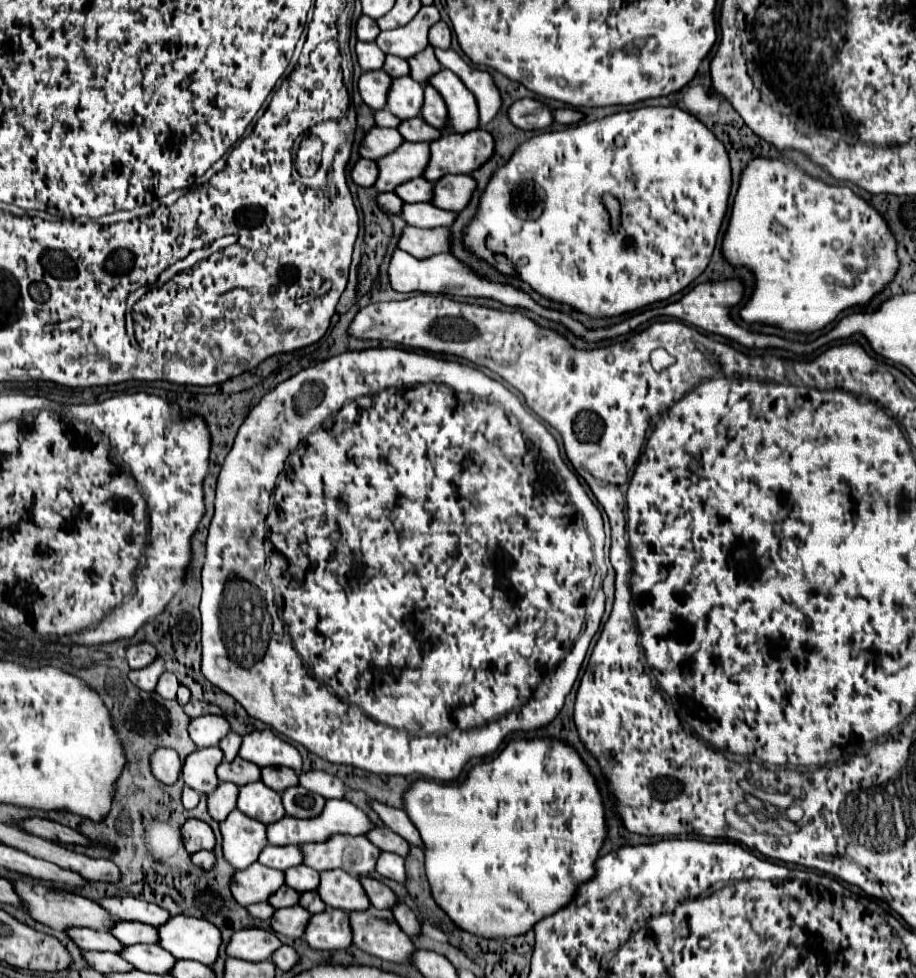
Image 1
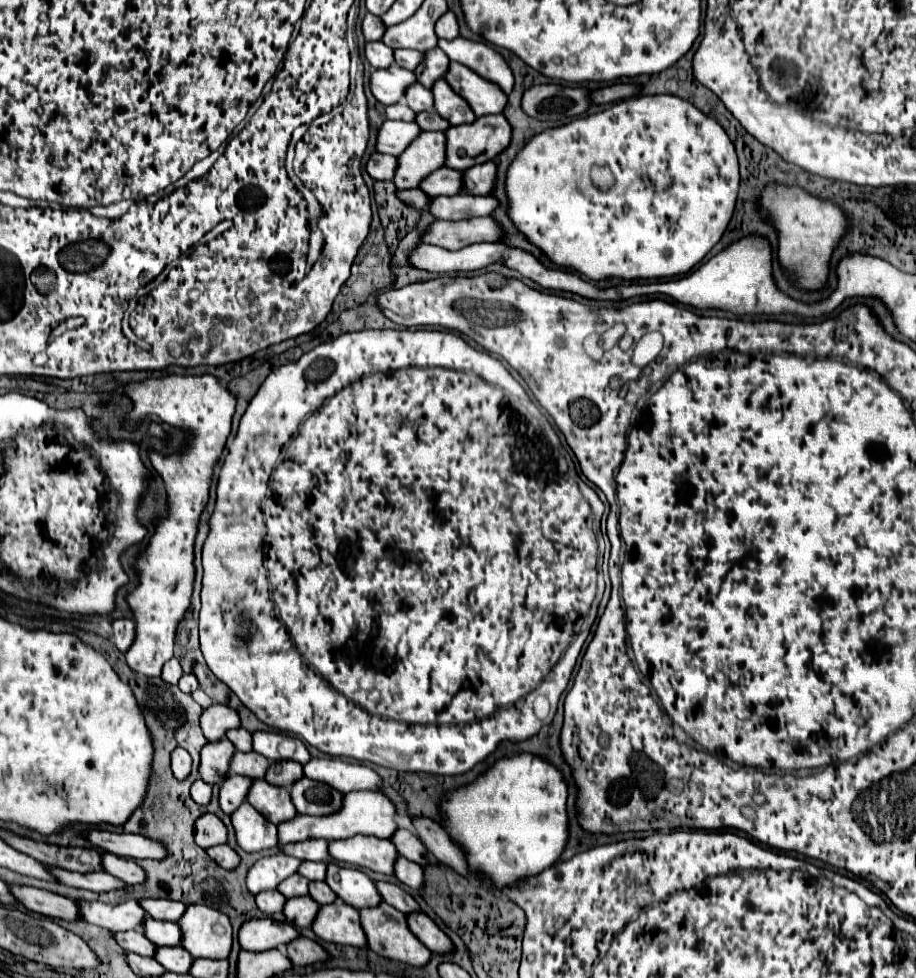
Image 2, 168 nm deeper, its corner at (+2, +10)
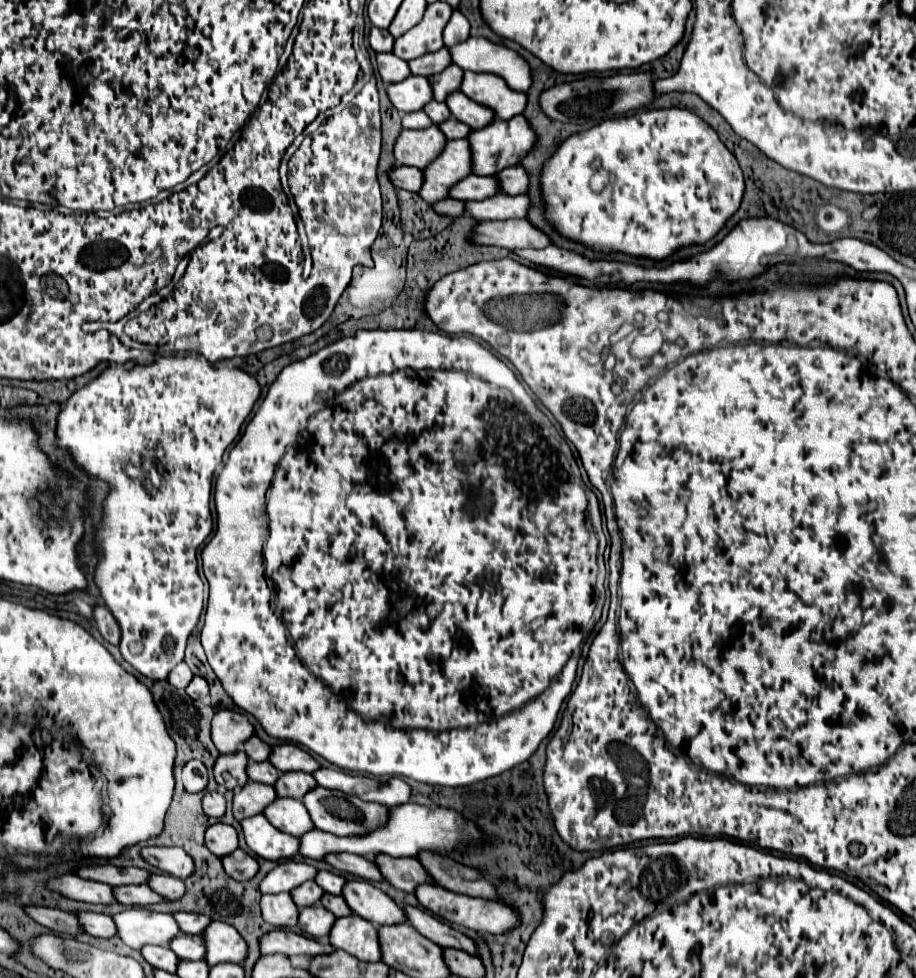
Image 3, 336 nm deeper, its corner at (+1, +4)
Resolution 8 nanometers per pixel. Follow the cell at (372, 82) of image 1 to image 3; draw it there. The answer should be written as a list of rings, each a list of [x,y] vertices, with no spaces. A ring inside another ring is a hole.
[[[410,75],[396,85],[388,85],[388,97],[392,105],[404,113],[420,111],[424,105],[430,103],[430,99],[434,99],[428,79],[418,75]]]

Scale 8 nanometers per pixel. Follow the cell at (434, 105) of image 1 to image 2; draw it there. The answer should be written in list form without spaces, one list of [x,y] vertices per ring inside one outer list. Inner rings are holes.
[[[437,79],[437,83],[433,83],[433,99],[435,99],[435,111],[447,119],[451,125],[463,125],[463,123],[473,123],[475,121],[475,113],[471,111],[471,107],[465,103],[465,99],[461,99],[447,83],[445,79]]]

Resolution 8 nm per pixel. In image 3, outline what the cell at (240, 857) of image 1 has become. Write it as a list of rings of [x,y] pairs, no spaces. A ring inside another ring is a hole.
[[[264,815],[244,819],[242,829],[244,829],[248,847],[264,859],[280,861],[280,859],[292,859],[292,857],[300,855],[298,837],[278,831]]]

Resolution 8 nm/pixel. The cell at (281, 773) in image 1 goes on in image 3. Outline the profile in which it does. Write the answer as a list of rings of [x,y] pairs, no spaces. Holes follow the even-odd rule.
[[[282,773],[276,781],[276,793],[278,797],[292,797],[302,799],[310,789],[314,789],[318,783],[310,773]]]

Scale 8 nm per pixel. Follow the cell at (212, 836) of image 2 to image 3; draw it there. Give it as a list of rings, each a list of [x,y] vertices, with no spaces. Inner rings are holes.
[[[214,823],[206,831],[206,845],[218,857],[226,857],[238,849],[238,833],[226,823]]]

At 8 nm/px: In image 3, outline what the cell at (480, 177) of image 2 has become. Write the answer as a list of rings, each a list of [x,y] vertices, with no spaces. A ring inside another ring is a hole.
[[[516,165],[516,167],[508,167],[504,171],[500,171],[498,175],[498,181],[500,181],[500,189],[506,191],[508,195],[518,195],[518,193],[526,193],[528,187],[530,187],[530,179],[528,179],[528,173],[522,165]]]

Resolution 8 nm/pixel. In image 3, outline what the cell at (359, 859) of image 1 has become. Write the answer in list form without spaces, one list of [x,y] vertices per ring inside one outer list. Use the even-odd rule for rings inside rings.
[[[378,855],[374,861],[378,861],[376,865],[380,867],[382,875],[396,889],[414,893],[414,889],[418,885],[426,885],[426,883],[434,885],[434,879],[426,873],[426,869],[422,867],[422,863],[418,859],[408,859],[408,857],[394,859],[394,857],[386,857],[386,855]]]

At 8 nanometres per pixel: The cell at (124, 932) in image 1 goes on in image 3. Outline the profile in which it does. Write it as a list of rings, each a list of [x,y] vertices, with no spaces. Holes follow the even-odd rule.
[[[182,931],[172,939],[170,949],[180,959],[186,959],[186,961],[200,961],[206,955],[206,947],[204,947],[202,937],[200,935],[194,937],[194,935],[188,935],[188,933],[182,933]]]

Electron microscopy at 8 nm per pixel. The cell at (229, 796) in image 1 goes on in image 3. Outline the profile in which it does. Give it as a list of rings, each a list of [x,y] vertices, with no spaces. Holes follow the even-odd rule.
[[[248,781],[236,795],[234,795],[234,817],[238,821],[246,819],[246,817],[252,817],[252,815],[258,815],[262,813],[274,799],[276,799],[276,791],[274,787],[270,785],[264,785],[264,783],[252,783]]]

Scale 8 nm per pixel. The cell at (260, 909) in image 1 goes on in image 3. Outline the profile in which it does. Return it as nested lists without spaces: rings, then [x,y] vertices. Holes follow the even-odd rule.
[[[290,893],[262,895],[260,907],[262,907],[262,919],[272,927],[284,929],[298,925],[298,907],[294,905]]]

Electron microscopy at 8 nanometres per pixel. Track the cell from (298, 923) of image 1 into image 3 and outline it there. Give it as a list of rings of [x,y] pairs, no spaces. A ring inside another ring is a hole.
[[[314,905],[314,907],[306,907],[300,911],[298,927],[302,933],[320,939],[320,937],[328,937],[334,921],[336,917],[328,909],[324,909],[322,905]]]

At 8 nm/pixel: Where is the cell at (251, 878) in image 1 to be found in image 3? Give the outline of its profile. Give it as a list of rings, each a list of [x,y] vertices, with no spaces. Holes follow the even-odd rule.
[[[282,861],[278,863],[260,883],[262,893],[282,893],[282,891],[292,891],[298,885],[312,881],[316,877],[318,869],[300,863],[300,861]]]

